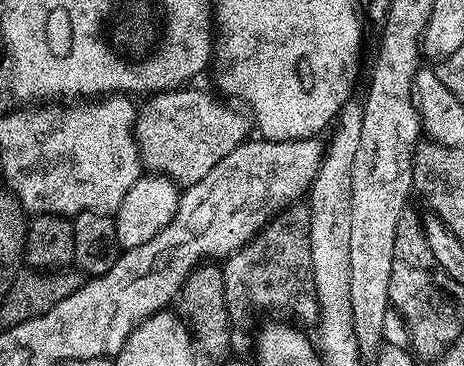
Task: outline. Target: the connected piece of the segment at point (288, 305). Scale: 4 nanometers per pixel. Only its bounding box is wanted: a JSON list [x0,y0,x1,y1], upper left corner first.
[222,205,319,324]

